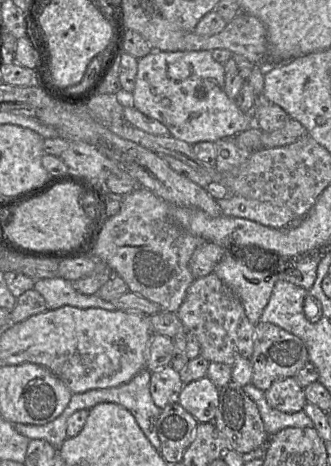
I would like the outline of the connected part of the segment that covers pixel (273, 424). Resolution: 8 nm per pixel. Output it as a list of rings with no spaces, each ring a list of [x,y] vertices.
[[[248,383],[242,387],[244,392],[255,402],[264,428],[269,435],[274,435],[287,427],[314,427],[312,420],[304,410],[295,413],[284,413],[272,408],[266,401],[265,392]]]

